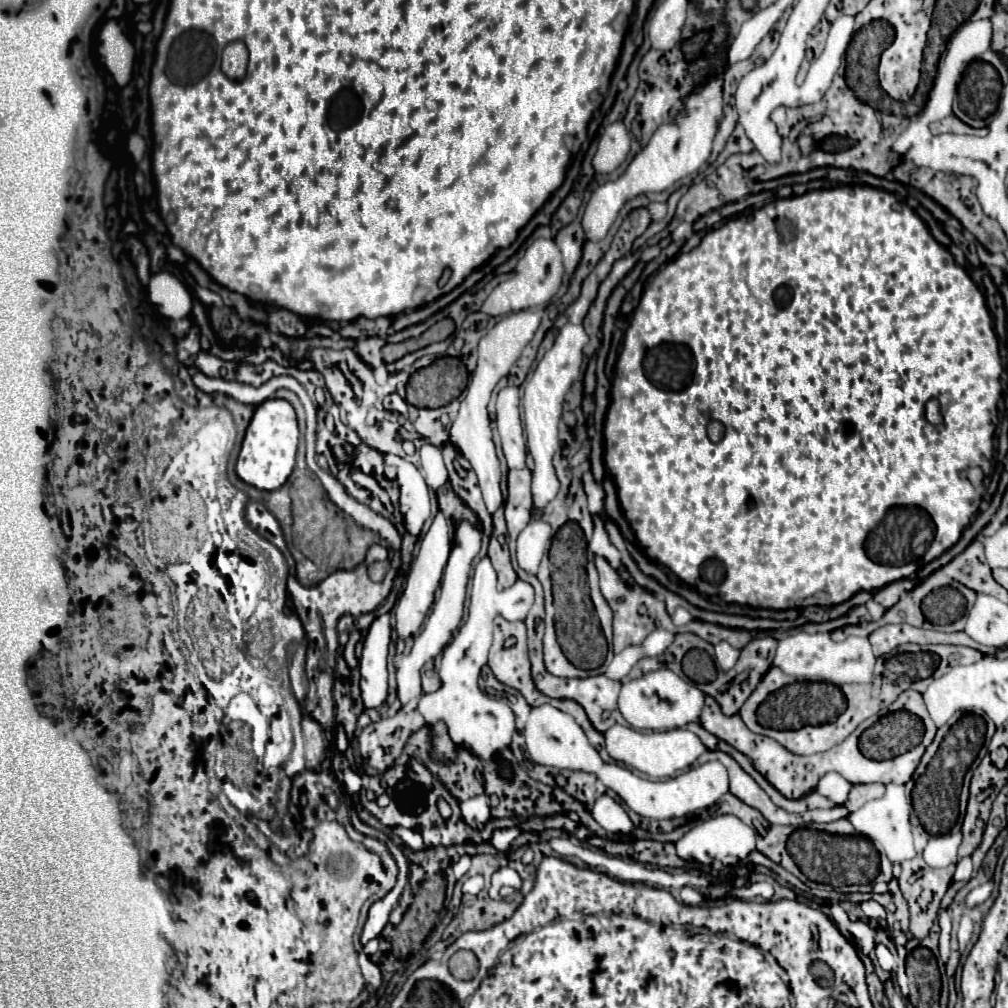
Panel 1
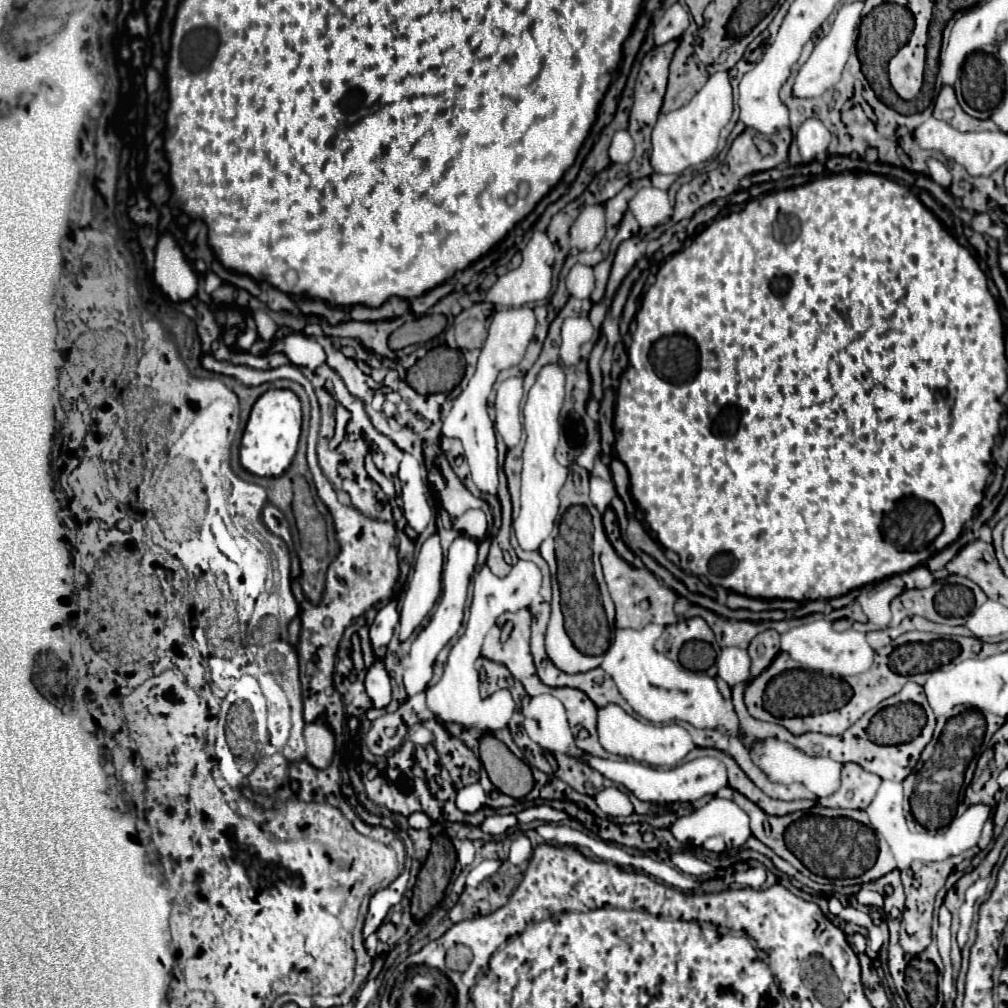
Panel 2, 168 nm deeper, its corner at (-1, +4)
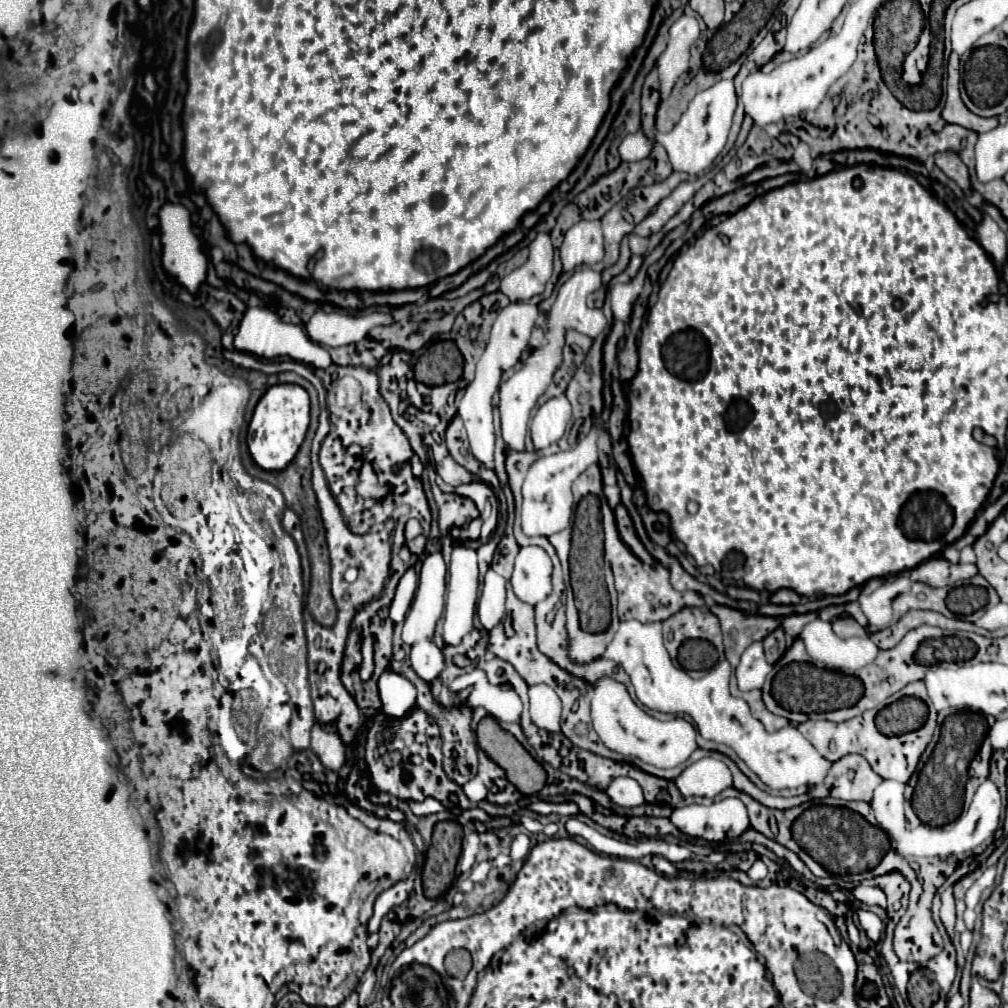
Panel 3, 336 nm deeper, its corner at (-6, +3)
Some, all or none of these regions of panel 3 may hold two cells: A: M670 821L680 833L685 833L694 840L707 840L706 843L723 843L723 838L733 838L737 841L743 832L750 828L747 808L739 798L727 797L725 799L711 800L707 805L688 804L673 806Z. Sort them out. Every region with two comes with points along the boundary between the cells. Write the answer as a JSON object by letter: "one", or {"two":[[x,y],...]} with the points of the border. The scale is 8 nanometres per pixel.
{"A":"one"}

